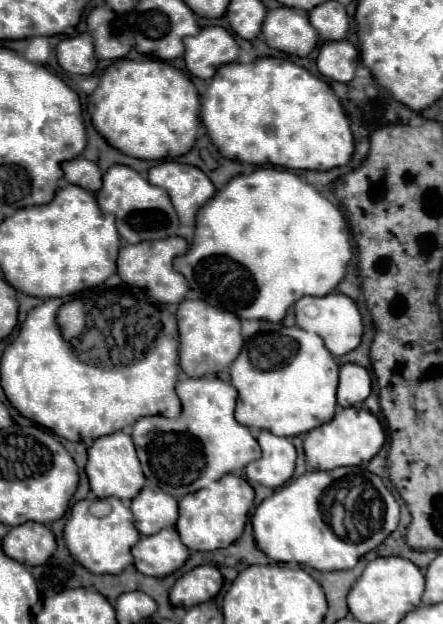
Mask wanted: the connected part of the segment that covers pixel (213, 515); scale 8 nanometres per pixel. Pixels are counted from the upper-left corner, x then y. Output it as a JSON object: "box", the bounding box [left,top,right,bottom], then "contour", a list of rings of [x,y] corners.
{"box":[177,474,255,552],"contour":[[[225,474],[209,488],[183,496],[179,500],[179,520],[177,520],[177,532],[181,536],[181,542],[189,550],[203,550],[203,552],[233,544],[243,534],[249,508],[253,506],[253,498],[255,498],[253,486],[245,478],[235,474]]]}

